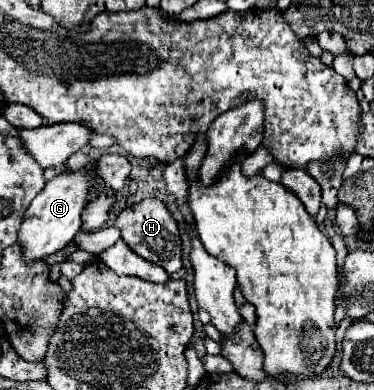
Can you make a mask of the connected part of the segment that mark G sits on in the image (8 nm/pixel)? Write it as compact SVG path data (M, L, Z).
M62 172L54 180L48 180L46 188L32 200L30 208L26 210L26 216L18 232L18 246L22 250L24 262L32 264L36 260L44 260L46 256L62 250L68 242L72 242L82 222L80 218L82 208L86 206L88 198L96 196L98 196L98 186L88 180L86 172L76 172L76 174Z

